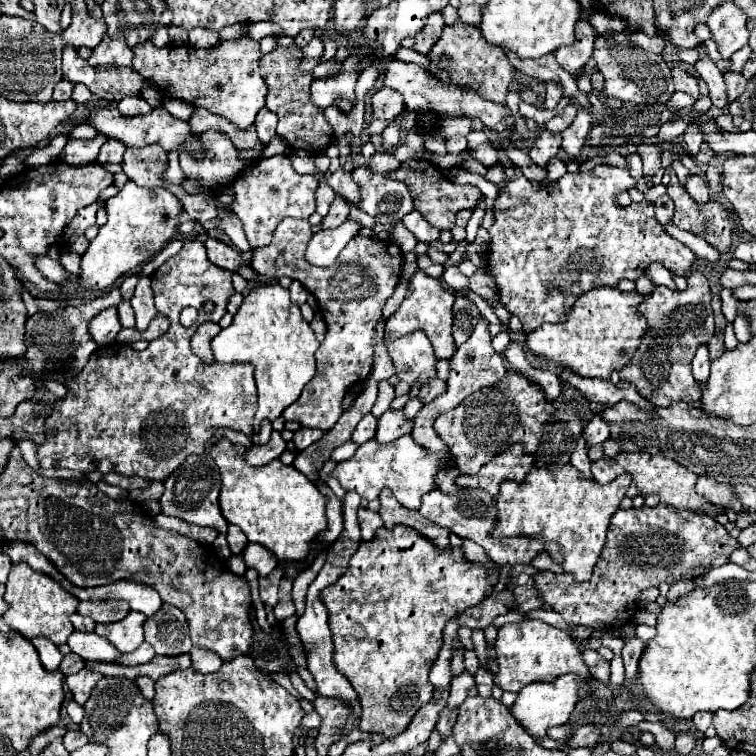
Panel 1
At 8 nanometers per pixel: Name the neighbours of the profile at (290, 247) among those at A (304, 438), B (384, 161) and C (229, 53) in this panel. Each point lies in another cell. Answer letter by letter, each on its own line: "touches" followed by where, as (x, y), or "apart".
A: touches (313, 427)
B: apart
C: apart

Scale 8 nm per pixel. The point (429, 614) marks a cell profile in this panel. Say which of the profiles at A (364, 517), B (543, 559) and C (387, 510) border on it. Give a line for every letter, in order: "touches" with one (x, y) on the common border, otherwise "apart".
A: touches (373, 536)
B: apart
C: touches (396, 525)

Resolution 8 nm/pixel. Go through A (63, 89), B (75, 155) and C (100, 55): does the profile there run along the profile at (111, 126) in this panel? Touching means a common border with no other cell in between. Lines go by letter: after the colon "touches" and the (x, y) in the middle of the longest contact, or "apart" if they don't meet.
A: apart
B: touches (104, 134)
C: apart

